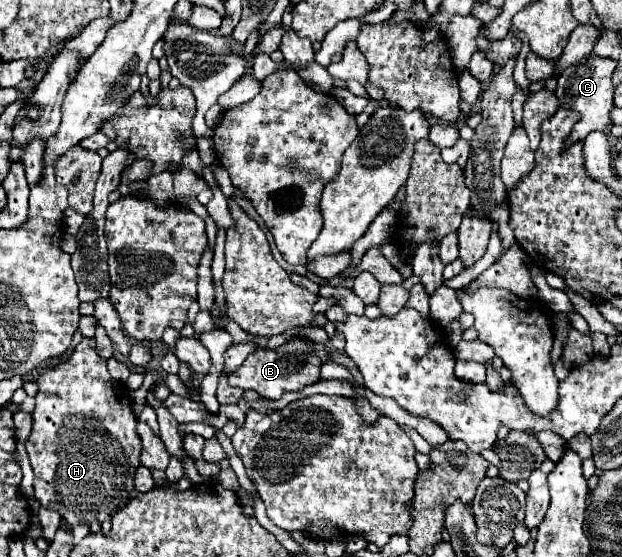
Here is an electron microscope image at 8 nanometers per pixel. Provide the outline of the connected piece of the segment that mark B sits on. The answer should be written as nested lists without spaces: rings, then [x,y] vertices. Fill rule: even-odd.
[[[293,338],[275,350],[261,348],[261,350],[255,350],[253,354],[249,354],[249,358],[245,358],[245,362],[237,368],[237,372],[233,372],[229,376],[229,384],[239,386],[243,390],[255,390],[263,398],[279,400],[285,392],[299,392],[305,386],[319,382],[321,364],[323,364],[323,360],[315,354],[311,340]]]

